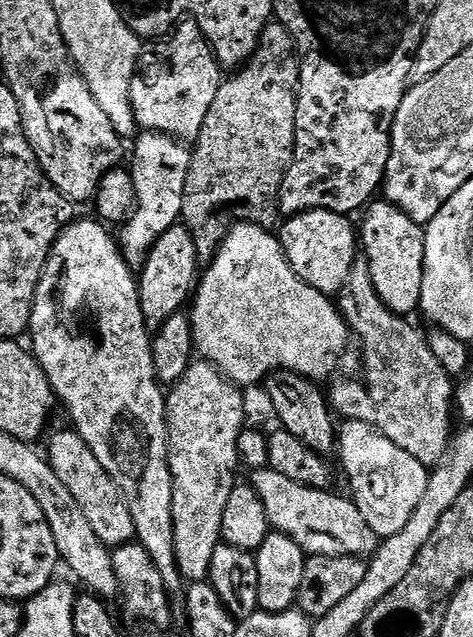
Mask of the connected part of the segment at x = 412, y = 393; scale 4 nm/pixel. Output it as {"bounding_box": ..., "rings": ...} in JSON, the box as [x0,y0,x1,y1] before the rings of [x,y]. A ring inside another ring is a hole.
{"bounding_box":[326,304,454,467],"rings":[[[377,304],[375,306],[376,310],[373,311],[372,314],[369,315],[368,318],[365,319],[364,322],[360,325],[360,341],[364,344],[364,385],[355,385],[352,381],[340,381],[336,386],[333,387],[332,390],[327,390],[326,396],[328,398],[328,404],[333,414],[337,418],[343,419],[344,421],[365,421],[368,425],[372,426],[373,429],[377,429],[379,433],[381,433],[386,439],[390,439],[393,443],[395,443],[398,447],[402,447],[402,451],[406,451],[410,455],[414,455],[414,459],[418,459],[418,463],[422,463],[423,465],[429,467],[439,466],[440,460],[444,457],[445,453],[448,451],[449,444],[454,436],[454,428],[452,429],[452,417],[454,421],[454,381],[453,378],[449,377],[448,373],[442,367],[442,363],[438,363],[438,359],[434,357],[434,351],[428,346],[428,337],[425,334],[420,334],[418,330],[415,329],[414,326],[411,325],[411,320],[405,319],[403,317],[398,316],[396,313],[391,313],[387,307],[381,304]]]}

